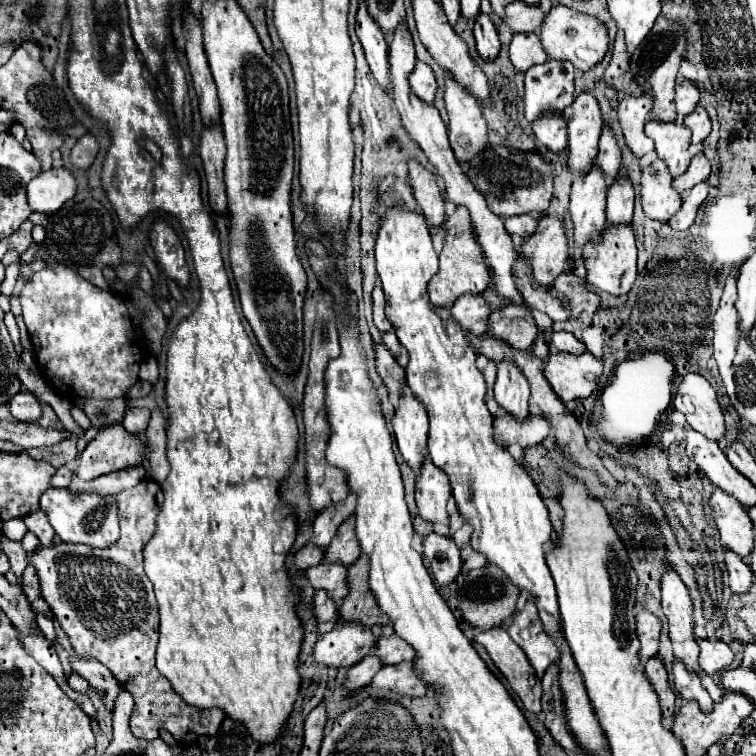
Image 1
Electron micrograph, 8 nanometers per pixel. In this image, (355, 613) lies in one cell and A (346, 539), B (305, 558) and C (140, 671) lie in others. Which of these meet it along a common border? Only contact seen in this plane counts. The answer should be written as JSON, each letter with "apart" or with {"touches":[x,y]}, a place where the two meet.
{"A":{"touches":[355,561]},"B":"apart","C":"apart"}

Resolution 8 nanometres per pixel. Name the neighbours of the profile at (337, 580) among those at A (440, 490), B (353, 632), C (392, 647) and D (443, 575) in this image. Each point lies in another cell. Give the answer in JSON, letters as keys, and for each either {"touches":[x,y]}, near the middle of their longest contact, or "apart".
{"A":"apart","B":"apart","C":"apart","D":"apart"}

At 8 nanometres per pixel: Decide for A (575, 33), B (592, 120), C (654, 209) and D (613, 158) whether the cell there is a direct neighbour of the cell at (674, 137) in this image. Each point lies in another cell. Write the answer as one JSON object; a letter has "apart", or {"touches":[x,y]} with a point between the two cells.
{"A":"apart","B":"apart","C":{"touches":[666,165]},"D":"apart"}

